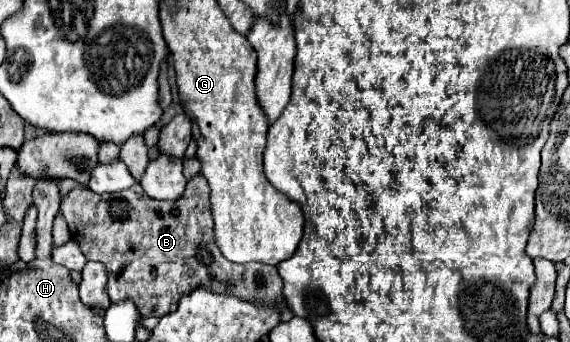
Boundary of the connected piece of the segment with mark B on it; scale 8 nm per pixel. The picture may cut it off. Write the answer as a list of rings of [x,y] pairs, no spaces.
[[[195,176],[187,182],[185,194],[175,202],[161,202],[149,198],[143,188],[131,186],[129,190],[121,190],[117,194],[95,194],[87,186],[75,186],[69,194],[61,200],[61,214],[65,216],[71,236],[77,240],[81,252],[85,252],[87,260],[103,262],[109,270],[109,298],[111,302],[133,300],[141,314],[147,316],[163,316],[169,312],[173,302],[179,302],[185,294],[193,292],[195,286],[205,286],[217,294],[233,294],[245,300],[259,300],[261,304],[269,304],[281,312],[277,300],[285,302],[283,298],[283,280],[279,278],[275,266],[265,266],[257,262],[249,264],[235,264],[229,262],[215,244],[213,236],[213,216],[209,206],[209,186],[203,176]]]

